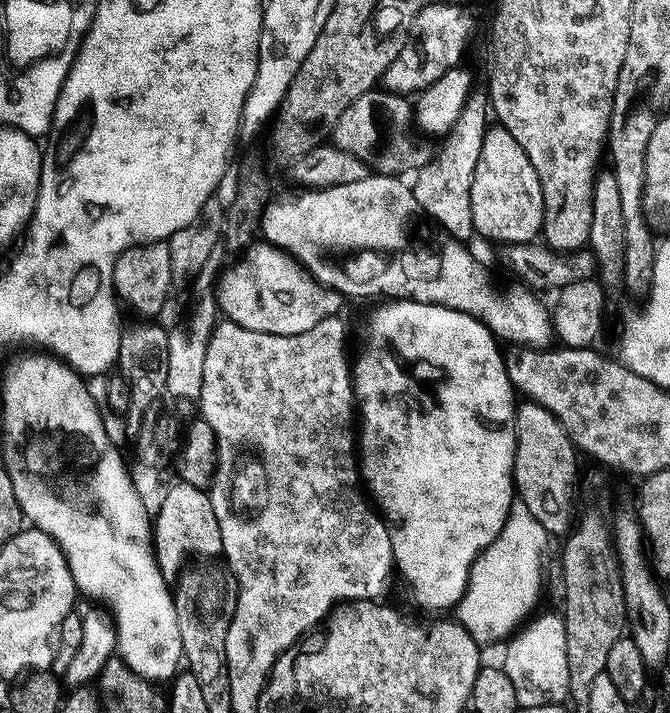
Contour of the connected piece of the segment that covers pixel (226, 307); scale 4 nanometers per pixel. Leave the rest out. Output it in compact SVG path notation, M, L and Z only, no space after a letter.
M275 243L252 244L237 264L232 264L220 276L218 308L229 321L246 330L258 330L262 334L302 334L318 326L326 318L337 315L341 310L342 296L332 288L324 287L311 275L303 264Z

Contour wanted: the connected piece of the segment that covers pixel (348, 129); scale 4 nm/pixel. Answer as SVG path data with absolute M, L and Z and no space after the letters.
M371 90L346 106L330 129L330 140L346 154L357 156L368 170L381 176L397 176L419 170L432 159L433 149L416 148L412 141L414 108L409 97L398 92Z

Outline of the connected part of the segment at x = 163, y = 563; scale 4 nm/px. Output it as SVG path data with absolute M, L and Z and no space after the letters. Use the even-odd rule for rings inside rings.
M177 482L163 493L161 508L154 513L154 547L156 564L165 578L172 578L181 571L180 563L187 552L202 552L206 556L219 557L223 553L222 530L218 530L218 518L214 518L212 497L203 488L195 488L185 482Z

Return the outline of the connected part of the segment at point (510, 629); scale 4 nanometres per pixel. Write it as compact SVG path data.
M513 499L498 538L484 548L468 569L468 585L458 605L458 622L477 644L487 646L495 640L507 641L537 611L548 540L550 533L530 514L530 506L522 499Z

